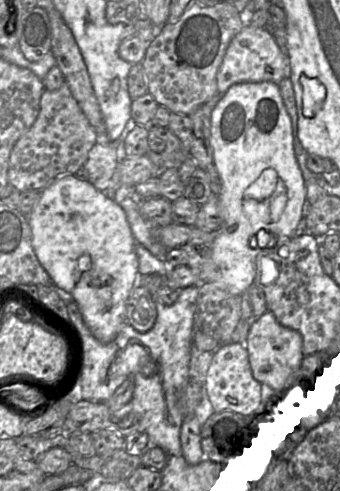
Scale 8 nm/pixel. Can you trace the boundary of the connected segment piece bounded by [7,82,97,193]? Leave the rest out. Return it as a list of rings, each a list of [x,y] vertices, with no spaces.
[[[67,83],[55,91],[44,90],[35,122],[11,150],[7,183],[20,193],[42,191],[62,176],[75,175],[84,166],[88,153],[96,142],[97,134]]]

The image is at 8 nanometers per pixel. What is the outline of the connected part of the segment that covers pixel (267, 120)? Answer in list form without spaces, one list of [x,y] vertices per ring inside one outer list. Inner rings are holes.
[[[264,81],[264,82],[244,82],[244,83],[239,83],[239,84],[234,84],[232,85],[225,93],[223,93],[219,100],[217,101],[217,104],[215,105],[215,107],[212,109],[211,112],[211,116],[210,116],[210,143],[213,149],[213,160],[214,160],[214,165],[216,167],[216,170],[218,172],[219,178],[221,180],[221,191],[219,193],[218,199],[219,199],[219,208],[220,208],[220,214],[222,217],[222,227],[220,228],[220,230],[218,231],[218,234],[216,235],[213,243],[210,245],[211,248],[211,259],[200,269],[200,270],[191,270],[189,267],[188,268],[180,268],[177,270],[169,270],[169,272],[167,273],[167,275],[165,277],[162,278],[166,278],[166,285],[175,290],[175,291],[181,291],[187,287],[190,286],[200,286],[203,283],[208,283],[210,285],[215,285],[217,288],[226,291],[230,294],[233,295],[243,295],[251,286],[254,285],[255,283],[255,278],[256,278],[256,262],[259,258],[261,257],[268,257],[270,256],[269,254],[275,252],[278,252],[278,249],[280,247],[282,247],[283,245],[287,244],[290,240],[292,240],[292,238],[294,238],[297,234],[299,234],[300,232],[307,232],[307,231],[301,231],[301,228],[304,224],[304,217],[306,215],[306,206],[307,206],[307,199],[306,199],[306,182],[303,178],[302,172],[299,168],[296,156],[295,156],[295,151],[294,151],[294,137],[293,137],[293,132],[292,132],[292,121],[291,118],[286,110],[286,107],[284,105],[282,96],[281,96],[281,92],[280,92],[280,88],[279,85],[273,83],[273,82],[269,82],[269,81]]]

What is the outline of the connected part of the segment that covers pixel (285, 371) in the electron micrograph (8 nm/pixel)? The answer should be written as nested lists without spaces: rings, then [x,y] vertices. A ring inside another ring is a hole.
[[[267,311],[252,325],[244,345],[254,378],[275,394],[285,393],[303,377],[306,357],[302,337],[296,331],[282,326],[272,312]]]

